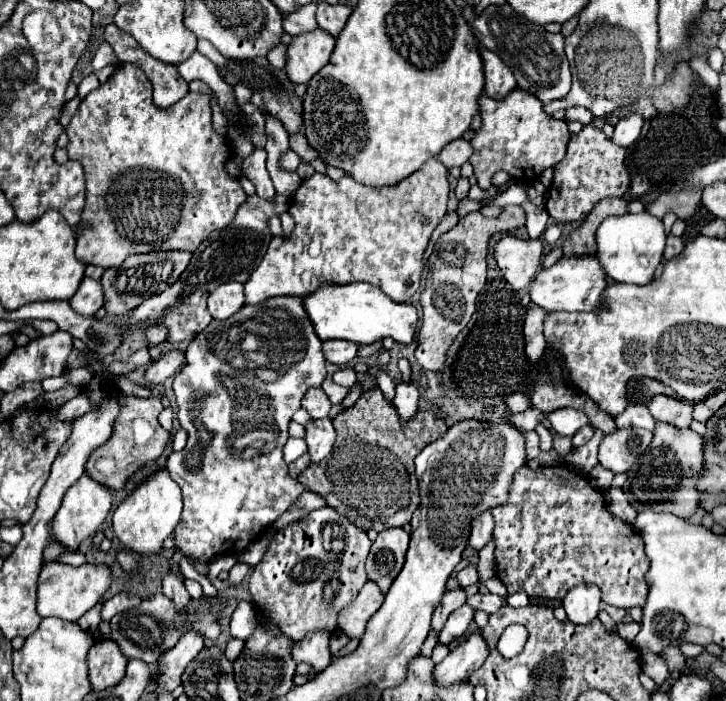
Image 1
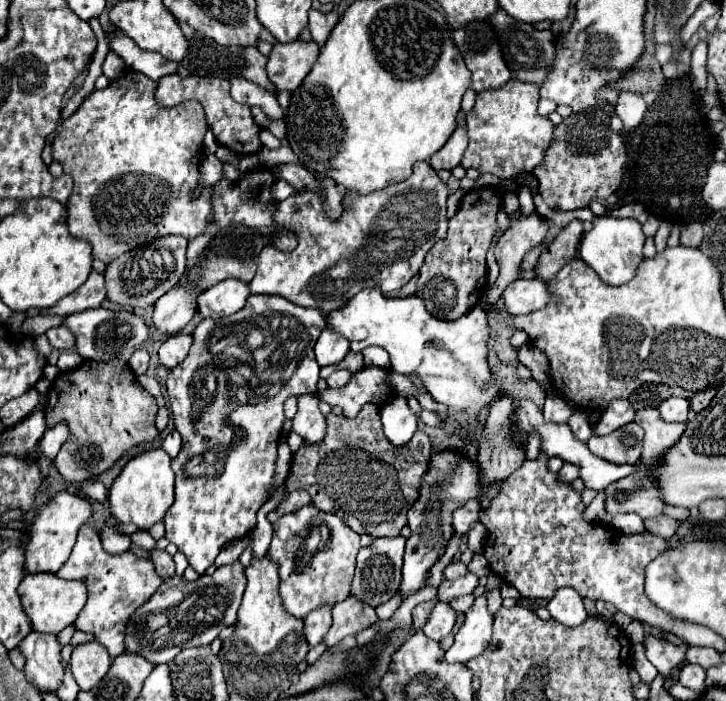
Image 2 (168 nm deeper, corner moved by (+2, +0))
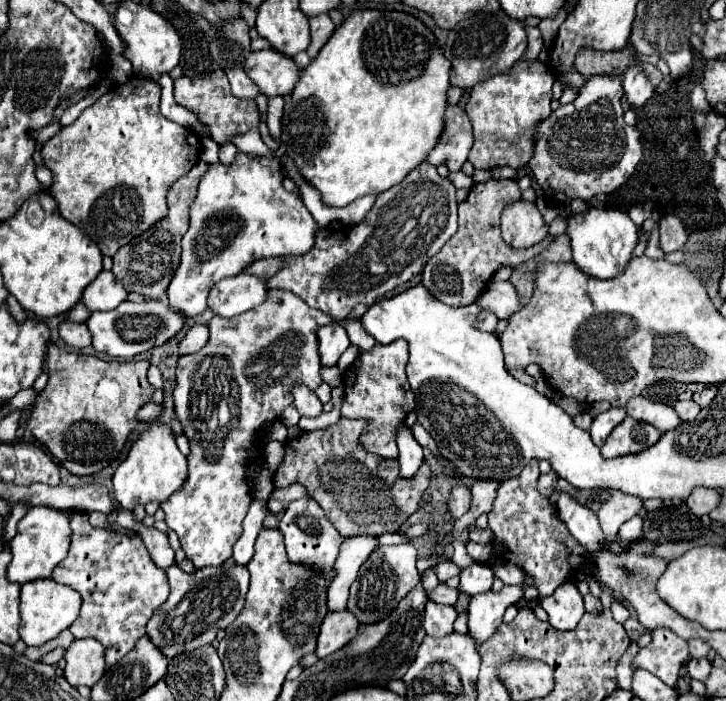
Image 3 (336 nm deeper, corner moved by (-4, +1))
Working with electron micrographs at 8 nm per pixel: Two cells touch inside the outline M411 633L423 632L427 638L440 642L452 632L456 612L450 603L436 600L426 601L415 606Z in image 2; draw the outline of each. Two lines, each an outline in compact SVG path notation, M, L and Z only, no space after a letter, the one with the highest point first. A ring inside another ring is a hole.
M436 600L426 601L415 606L413 612L413 624L411 627L411 633L422 632L423 627L427 624L428 618L430 618L431 611L435 607Z
M436 601L422 632L427 638L440 642L442 638L452 632L453 626L455 626L455 617L456 612L451 608L450 603Z

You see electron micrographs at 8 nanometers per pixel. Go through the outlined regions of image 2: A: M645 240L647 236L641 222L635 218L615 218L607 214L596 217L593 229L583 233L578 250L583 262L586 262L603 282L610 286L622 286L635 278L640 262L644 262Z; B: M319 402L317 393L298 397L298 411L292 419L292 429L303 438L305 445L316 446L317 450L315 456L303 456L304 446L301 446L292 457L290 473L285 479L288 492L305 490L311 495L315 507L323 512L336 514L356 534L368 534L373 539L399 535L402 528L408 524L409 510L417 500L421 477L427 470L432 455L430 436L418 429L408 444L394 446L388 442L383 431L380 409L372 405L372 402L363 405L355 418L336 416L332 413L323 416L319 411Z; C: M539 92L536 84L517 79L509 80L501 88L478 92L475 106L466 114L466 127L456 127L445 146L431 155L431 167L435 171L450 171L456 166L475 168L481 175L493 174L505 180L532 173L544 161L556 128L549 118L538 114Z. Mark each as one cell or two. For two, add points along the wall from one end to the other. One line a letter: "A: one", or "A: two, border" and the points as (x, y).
A: one
B: two, border (326, 416), (325, 434), (315, 445)
C: two, border (466, 127), (467, 147), (460, 159), (460, 165)

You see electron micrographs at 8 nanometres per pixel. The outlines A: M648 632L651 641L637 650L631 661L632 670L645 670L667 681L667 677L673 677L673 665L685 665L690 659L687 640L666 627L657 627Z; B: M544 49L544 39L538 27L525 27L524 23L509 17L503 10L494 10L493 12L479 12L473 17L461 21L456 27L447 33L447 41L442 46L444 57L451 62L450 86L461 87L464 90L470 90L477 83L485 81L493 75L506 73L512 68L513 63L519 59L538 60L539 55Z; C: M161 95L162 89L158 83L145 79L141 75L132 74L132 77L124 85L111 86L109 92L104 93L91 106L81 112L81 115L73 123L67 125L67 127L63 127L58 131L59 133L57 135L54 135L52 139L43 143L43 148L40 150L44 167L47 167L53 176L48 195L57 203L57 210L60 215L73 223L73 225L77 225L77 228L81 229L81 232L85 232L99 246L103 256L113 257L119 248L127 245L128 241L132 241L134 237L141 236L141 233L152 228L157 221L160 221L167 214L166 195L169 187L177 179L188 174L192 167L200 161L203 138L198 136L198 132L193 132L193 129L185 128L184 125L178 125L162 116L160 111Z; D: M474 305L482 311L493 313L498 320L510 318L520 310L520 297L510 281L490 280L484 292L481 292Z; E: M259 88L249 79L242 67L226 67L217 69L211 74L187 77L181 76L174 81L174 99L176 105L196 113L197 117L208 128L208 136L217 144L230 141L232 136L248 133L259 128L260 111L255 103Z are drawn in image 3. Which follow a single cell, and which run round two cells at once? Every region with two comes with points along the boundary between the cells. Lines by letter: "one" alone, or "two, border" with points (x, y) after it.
A: one
B: two, border (527, 27), (525, 29), (527, 46), (523, 54), (524, 57)
C: one
D: one
E: two, border (224, 70), (229, 88), (235, 96), (254, 99)

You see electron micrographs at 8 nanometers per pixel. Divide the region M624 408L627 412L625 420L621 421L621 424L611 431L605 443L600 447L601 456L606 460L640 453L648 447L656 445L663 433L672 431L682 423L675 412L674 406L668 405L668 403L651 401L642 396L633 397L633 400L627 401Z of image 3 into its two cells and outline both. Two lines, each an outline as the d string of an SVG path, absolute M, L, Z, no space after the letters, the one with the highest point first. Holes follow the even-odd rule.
M642 396L633 397L633 400L627 401L624 408L628 417L654 425L662 434L672 431L682 423L675 412L674 406L668 405L668 403L651 401Z
M625 417L617 425L600 447L601 456L606 459L640 453L657 444L662 433L654 425L645 421L637 421L633 417Z

